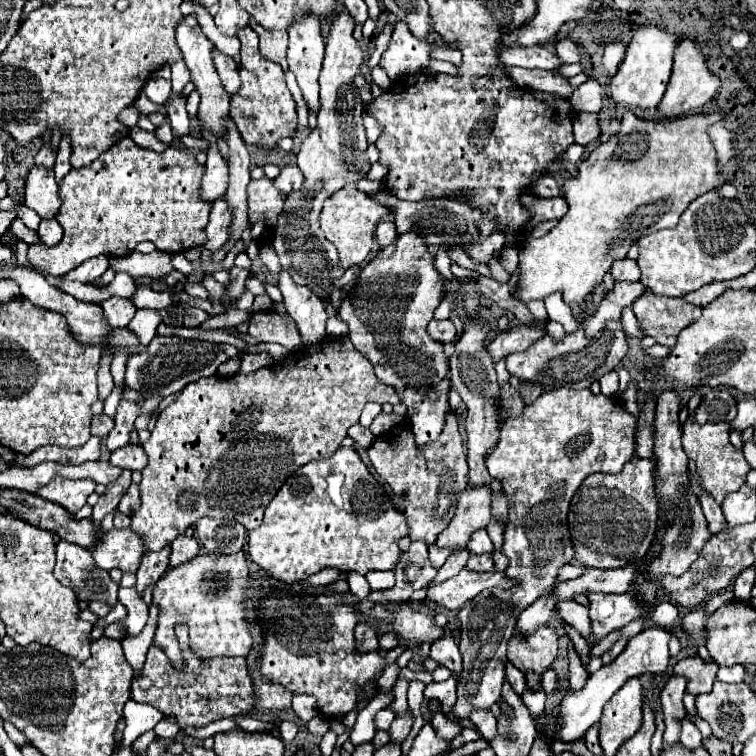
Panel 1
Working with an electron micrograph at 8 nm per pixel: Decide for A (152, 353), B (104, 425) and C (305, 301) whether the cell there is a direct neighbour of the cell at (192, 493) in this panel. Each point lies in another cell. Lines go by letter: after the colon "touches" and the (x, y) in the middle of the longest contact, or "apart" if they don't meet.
A: touches (195, 381)
B: apart
C: touches (314, 343)

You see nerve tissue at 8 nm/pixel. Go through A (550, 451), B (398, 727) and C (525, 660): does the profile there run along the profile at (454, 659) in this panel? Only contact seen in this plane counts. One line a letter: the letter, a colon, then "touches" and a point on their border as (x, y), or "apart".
A: touches (461, 657)
B: apart
C: apart

